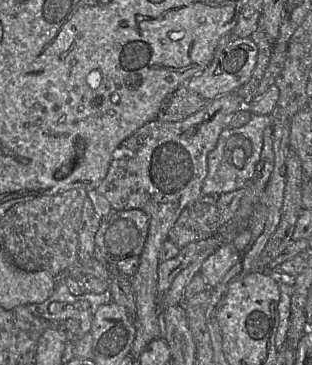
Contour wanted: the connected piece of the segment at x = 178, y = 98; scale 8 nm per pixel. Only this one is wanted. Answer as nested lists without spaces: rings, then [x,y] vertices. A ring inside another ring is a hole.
[[[180,86],[168,98],[156,119],[161,122],[182,121],[202,109],[206,102],[195,92]]]

